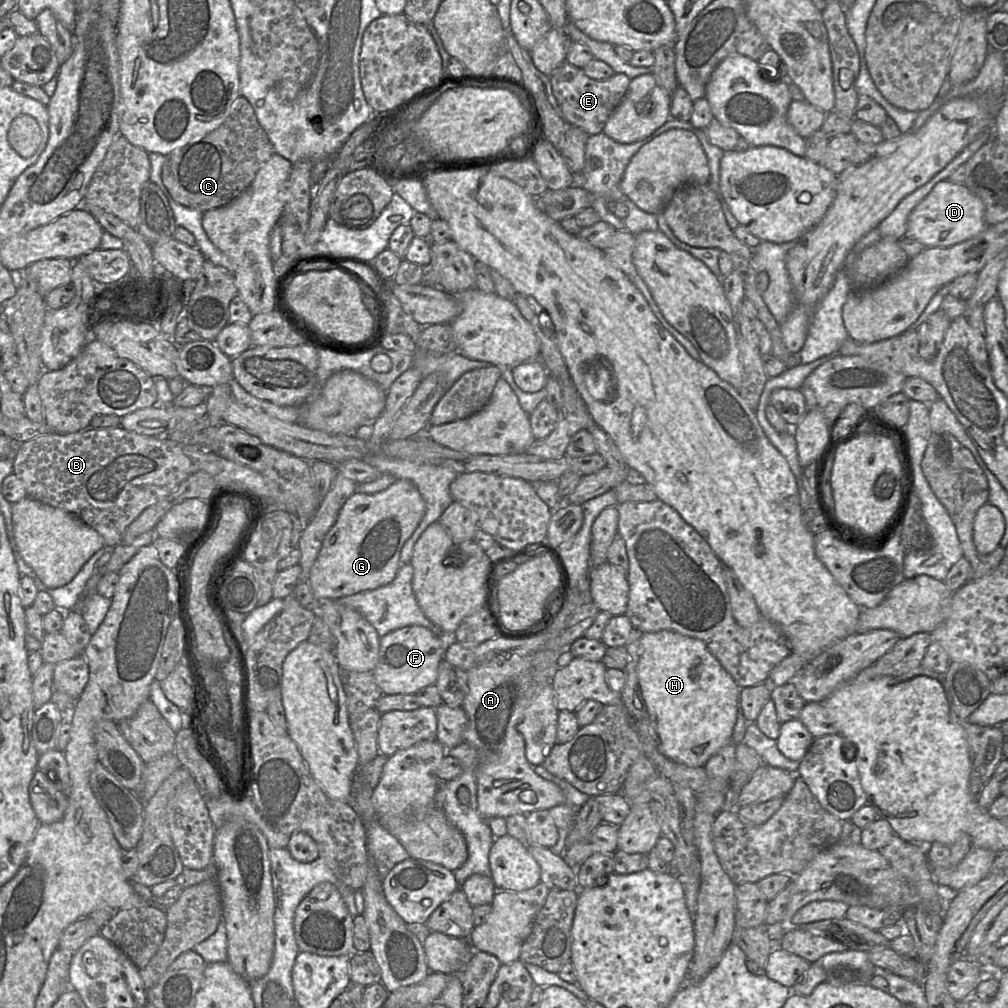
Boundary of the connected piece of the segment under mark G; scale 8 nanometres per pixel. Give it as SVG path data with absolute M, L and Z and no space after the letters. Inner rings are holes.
M406 479L395 480L383 491L365 494L354 492L339 511L333 526L326 533L308 580L315 600L339 599L390 583L400 567L400 551L413 534L425 513L425 502L416 486Z

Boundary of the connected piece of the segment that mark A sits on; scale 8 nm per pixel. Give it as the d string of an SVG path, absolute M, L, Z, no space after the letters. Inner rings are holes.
M564 646L528 656L512 655L505 662L488 662L466 672L467 693L462 708L468 717L468 724L463 741L480 755L476 773L477 805L483 819L527 815L565 804L562 789L531 769L525 755L525 740L517 726L523 720L534 693L540 686L551 682L560 655L569 650L570 646Z

